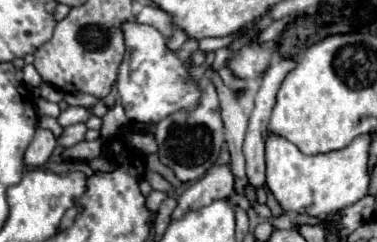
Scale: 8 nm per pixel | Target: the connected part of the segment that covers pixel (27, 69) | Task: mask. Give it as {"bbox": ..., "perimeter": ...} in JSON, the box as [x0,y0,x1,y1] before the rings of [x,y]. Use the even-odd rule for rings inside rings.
{"bbox":[23,64,42,87],"perimeter":[[[27,64],[23,67],[23,82],[26,85],[32,87],[39,87],[42,84],[42,78],[39,73],[36,71],[33,64]]]}

